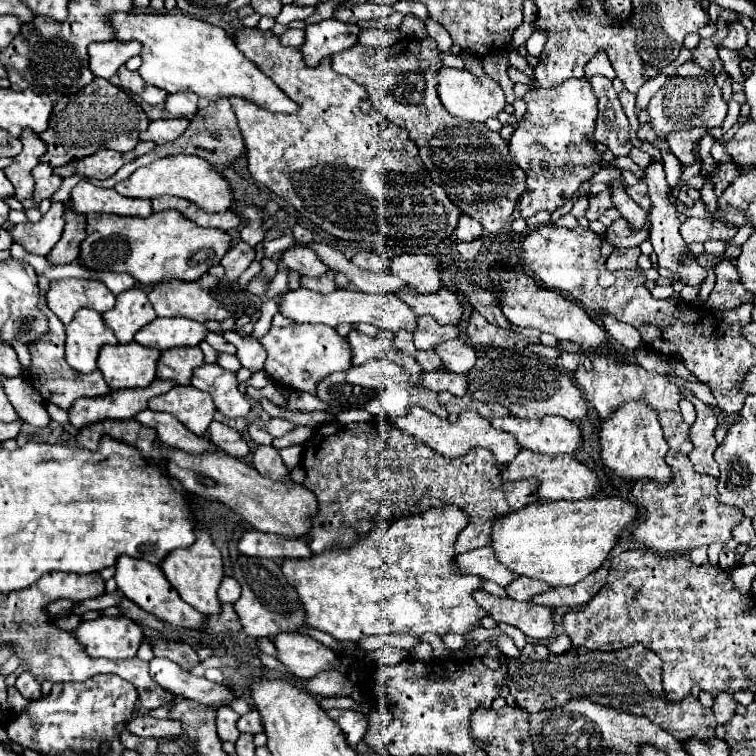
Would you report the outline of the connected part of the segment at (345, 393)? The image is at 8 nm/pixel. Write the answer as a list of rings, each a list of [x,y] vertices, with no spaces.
[[[388,358],[370,360],[370,362],[362,364],[362,366],[354,366],[354,368],[346,370],[346,372],[330,374],[328,378],[324,378],[318,384],[318,398],[328,402],[332,408],[338,408],[338,410],[352,410],[352,408],[366,410],[368,402],[378,400],[382,404],[382,412],[388,414],[390,418],[408,414],[412,406],[422,406],[422,408],[430,410],[432,414],[436,414],[440,418],[448,418],[448,412],[438,402],[438,396],[432,390],[426,390],[422,386],[414,386],[410,382],[410,374],[402,366],[394,364]]]

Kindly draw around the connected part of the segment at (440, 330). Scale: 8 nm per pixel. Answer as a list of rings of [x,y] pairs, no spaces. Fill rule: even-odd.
[[[432,316],[418,318],[418,330],[414,332],[414,344],[418,350],[434,350],[436,344],[444,340],[454,340],[460,336],[456,326],[440,326]]]

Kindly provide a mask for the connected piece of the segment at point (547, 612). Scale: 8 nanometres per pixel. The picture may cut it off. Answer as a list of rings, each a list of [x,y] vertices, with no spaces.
[[[512,598],[494,600],[492,606],[488,606],[490,616],[498,624],[510,624],[524,632],[526,638],[532,640],[548,640],[554,634],[554,614],[548,606],[538,606],[534,602],[518,602]]]

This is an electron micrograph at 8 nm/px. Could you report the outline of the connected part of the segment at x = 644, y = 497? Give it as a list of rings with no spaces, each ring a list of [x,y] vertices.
[[[676,450],[668,452],[666,464],[672,468],[672,478],[668,484],[638,480],[632,488],[632,494],[644,512],[644,520],[634,530],[634,540],[644,542],[658,554],[690,552],[700,546],[710,546],[716,540],[728,542],[732,538],[732,528],[740,524],[744,514],[740,508],[720,502],[720,494],[716,490],[718,478],[694,472],[688,456]]]

